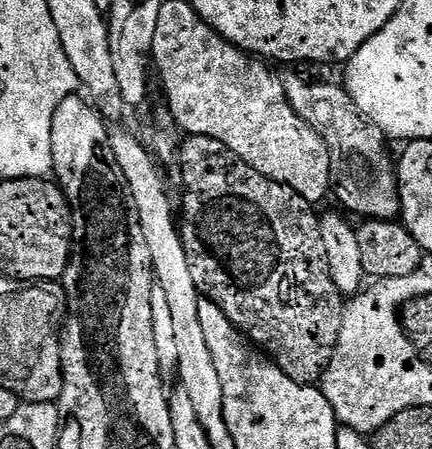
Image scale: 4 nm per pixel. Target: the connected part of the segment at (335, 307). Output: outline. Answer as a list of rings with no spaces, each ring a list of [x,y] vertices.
[[[187,136],[184,141],[183,146],[181,144],[177,152],[177,160],[183,163],[183,188],[187,191],[183,196],[181,235],[185,258],[189,262],[189,274],[193,274],[193,282],[197,286],[200,297],[213,301],[223,311],[225,318],[229,318],[231,324],[235,325],[240,332],[250,334],[251,343],[270,356],[282,372],[289,374],[289,378],[293,378],[298,384],[314,385],[322,377],[323,371],[327,369],[333,350],[337,346],[345,307],[344,297],[337,290],[337,286],[327,269],[325,246],[321,242],[321,234],[319,233],[320,217],[317,215],[316,209],[308,200],[301,198],[301,194],[297,194],[289,186],[278,184],[276,180],[265,178],[265,174],[253,170],[221,142],[217,142],[208,136]]]

